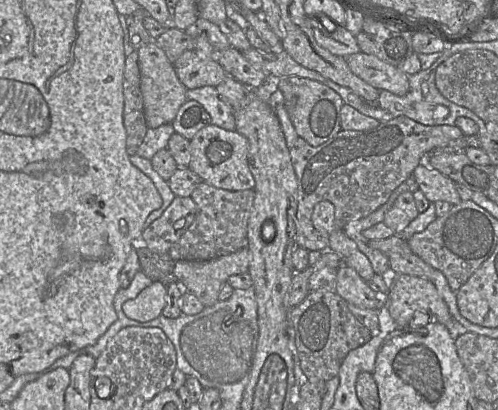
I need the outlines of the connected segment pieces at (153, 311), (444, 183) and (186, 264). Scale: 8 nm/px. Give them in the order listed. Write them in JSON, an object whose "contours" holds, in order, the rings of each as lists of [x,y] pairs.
{"contours":[[[[153,281],[136,298],[127,300],[122,311],[128,318],[139,322],[148,322],[162,315],[166,304],[167,286]]],[[[420,163],[414,169],[413,176],[430,203],[446,201],[456,205],[462,201],[455,188],[455,182],[426,163]]],[[[248,247],[237,252],[224,255],[209,261],[186,261],[175,262],[174,274],[177,282],[185,291],[198,297],[204,306],[212,306],[217,303],[218,295],[227,280],[232,275],[248,273],[251,262],[251,253]]]]}

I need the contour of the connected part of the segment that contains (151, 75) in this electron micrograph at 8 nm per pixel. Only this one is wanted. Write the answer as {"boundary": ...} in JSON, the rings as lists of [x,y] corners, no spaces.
{"boundary":[[[155,41],[138,50],[144,114],[149,128],[172,123],[181,105],[187,100],[187,88],[180,81],[174,65]]]}

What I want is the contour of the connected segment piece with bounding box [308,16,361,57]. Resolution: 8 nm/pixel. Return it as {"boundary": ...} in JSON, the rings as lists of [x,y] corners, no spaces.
{"boundary":[[[308,16],[308,25],[317,43],[334,55],[347,57],[361,51],[356,36],[342,25],[338,25],[334,31],[330,32],[317,17],[310,16]]]}

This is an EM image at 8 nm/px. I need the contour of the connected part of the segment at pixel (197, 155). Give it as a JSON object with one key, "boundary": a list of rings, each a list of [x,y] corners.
{"boundary":[[[209,124],[200,129],[190,140],[191,158],[189,168],[202,181],[221,189],[240,191],[253,189],[254,177],[248,164],[249,144],[245,136],[234,131],[228,131],[219,126]]]}

